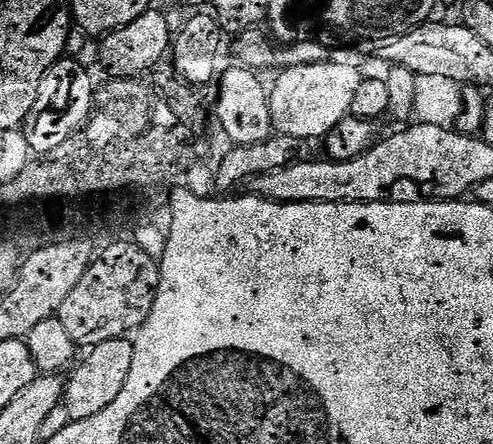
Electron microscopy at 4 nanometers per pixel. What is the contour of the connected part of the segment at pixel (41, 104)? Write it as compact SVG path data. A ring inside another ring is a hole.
M61 57L60 61L48 69L38 88L34 108L30 108L30 112L24 118L22 142L33 155L43 156L54 152L54 148L63 146L73 135L83 131L88 119L92 116L94 105L92 78L82 63L68 57Z

